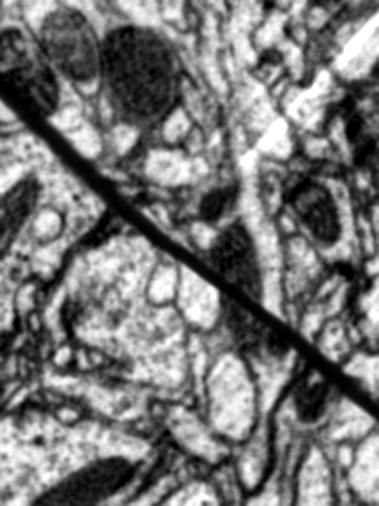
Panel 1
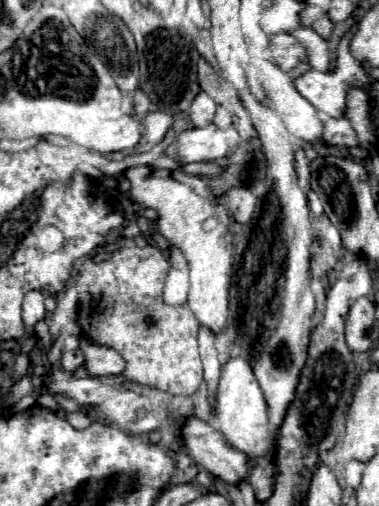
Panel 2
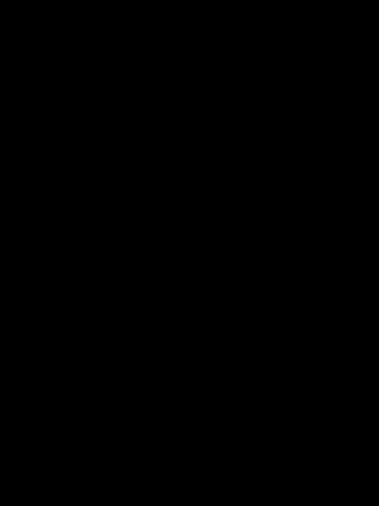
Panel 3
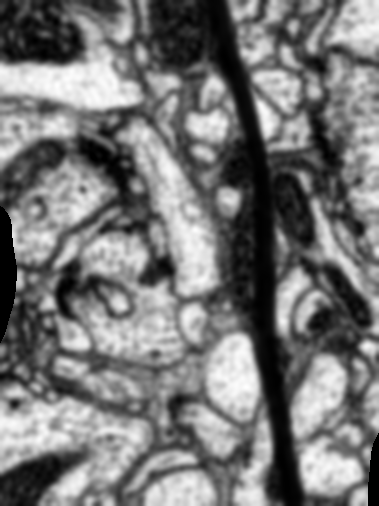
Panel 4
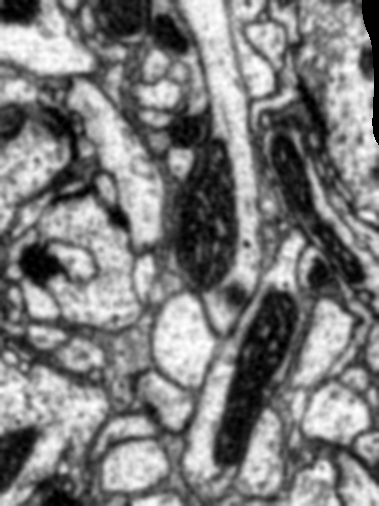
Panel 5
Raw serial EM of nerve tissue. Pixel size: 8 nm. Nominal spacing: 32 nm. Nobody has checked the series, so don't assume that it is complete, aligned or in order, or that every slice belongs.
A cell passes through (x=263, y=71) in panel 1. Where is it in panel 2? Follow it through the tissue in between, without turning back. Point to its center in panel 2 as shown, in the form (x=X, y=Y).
(x=286, y=52)

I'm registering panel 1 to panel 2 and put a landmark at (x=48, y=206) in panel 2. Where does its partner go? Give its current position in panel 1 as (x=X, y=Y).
(x=45, y=188)

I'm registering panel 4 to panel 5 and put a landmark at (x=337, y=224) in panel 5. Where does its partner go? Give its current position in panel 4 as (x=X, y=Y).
(x=344, y=261)

